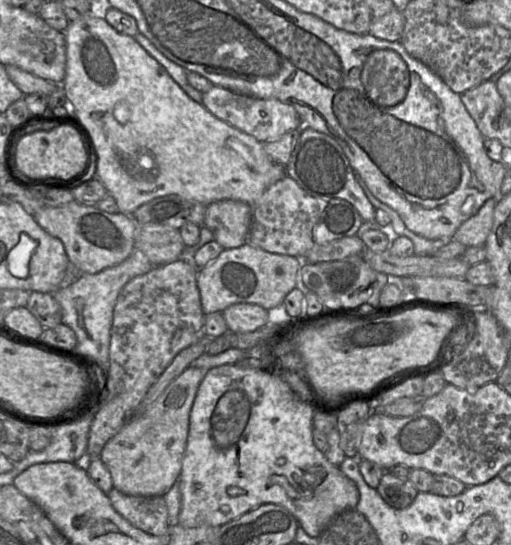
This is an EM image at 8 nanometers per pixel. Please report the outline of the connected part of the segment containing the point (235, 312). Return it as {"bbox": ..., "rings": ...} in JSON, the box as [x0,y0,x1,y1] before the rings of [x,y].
{"bbox":[223,303,268,333],"rings":[[[252,303],[230,305],[223,312],[227,327],[233,333],[253,332],[268,323],[268,310]]]}

